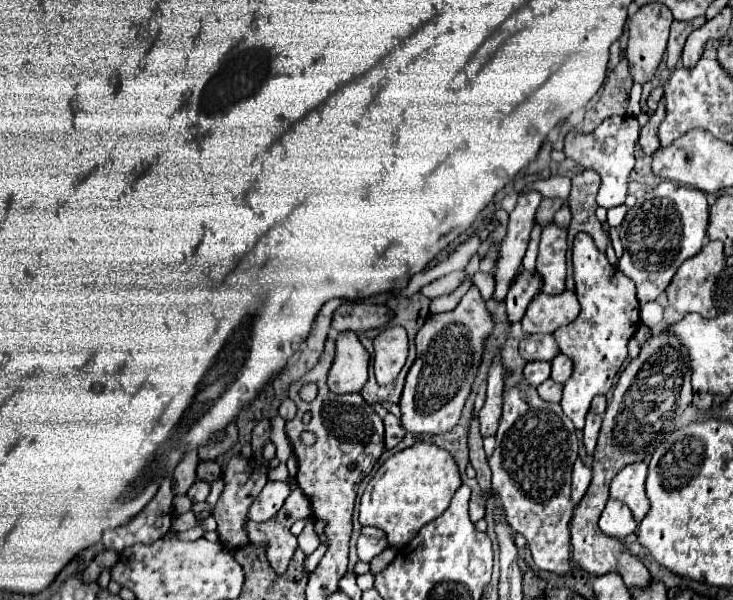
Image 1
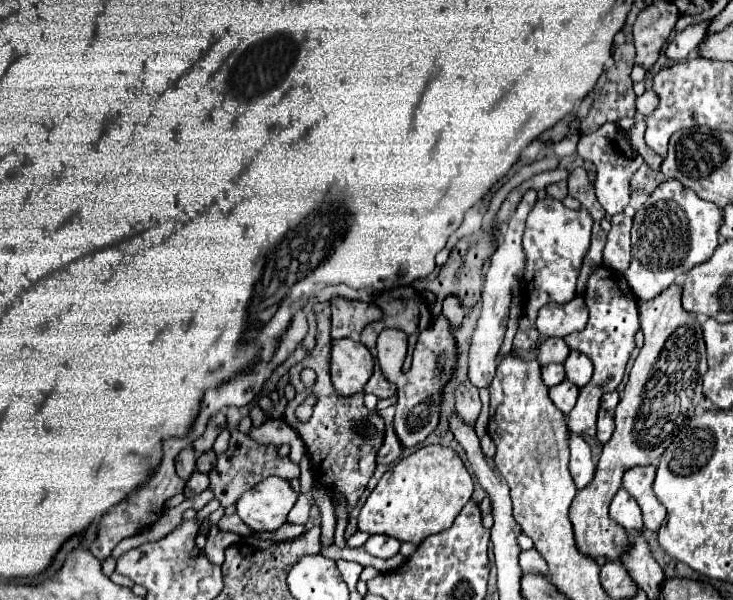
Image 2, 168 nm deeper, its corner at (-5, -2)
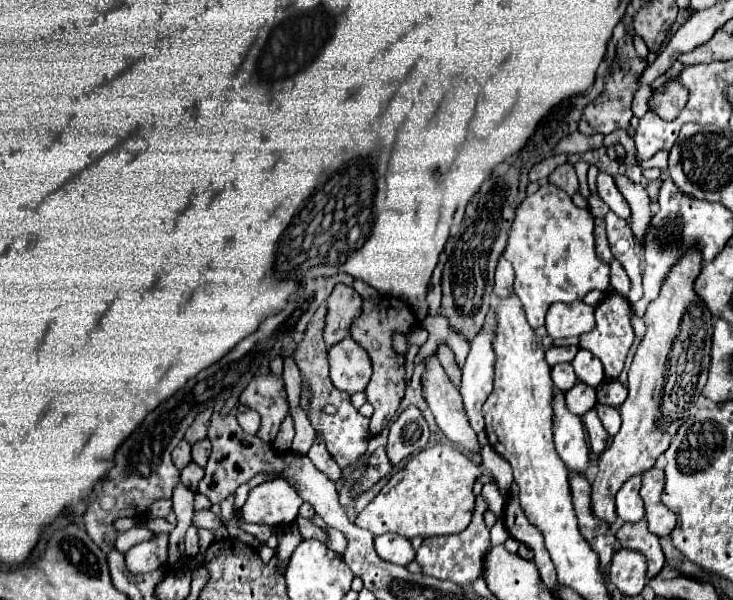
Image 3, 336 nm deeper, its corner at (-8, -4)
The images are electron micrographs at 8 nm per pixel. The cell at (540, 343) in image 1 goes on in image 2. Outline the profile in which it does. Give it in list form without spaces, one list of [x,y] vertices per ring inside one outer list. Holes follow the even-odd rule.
[[[546,338],[544,342],[538,344],[536,360],[540,362],[540,366],[552,364],[552,362],[564,362],[568,352],[570,352],[570,348],[566,346],[566,342],[562,338]]]

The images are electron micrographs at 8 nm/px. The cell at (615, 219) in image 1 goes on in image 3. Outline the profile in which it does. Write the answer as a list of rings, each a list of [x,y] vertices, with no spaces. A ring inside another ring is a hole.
[[[611,210],[607,212],[605,222],[607,222],[607,238],[609,238],[611,252],[623,264],[625,272],[631,278],[629,300],[637,302],[643,294],[643,288],[641,288],[641,260],[639,260],[639,254],[637,254],[637,248],[635,248],[635,238],[633,238],[633,232],[631,232],[631,226]]]

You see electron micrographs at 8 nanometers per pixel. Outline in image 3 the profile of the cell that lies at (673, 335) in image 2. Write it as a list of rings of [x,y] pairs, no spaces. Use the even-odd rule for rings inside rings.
[[[687,250],[677,264],[669,270],[661,284],[659,296],[649,304],[643,316],[647,332],[637,346],[629,368],[627,400],[619,406],[623,424],[611,446],[601,454],[599,474],[593,482],[593,514],[605,522],[615,522],[615,494],[633,474],[643,474],[653,468],[659,454],[663,454],[677,434],[681,422],[689,416],[689,408],[701,396],[707,382],[711,360],[711,336],[713,314],[697,296],[693,282],[703,268],[703,256],[699,250]],[[663,410],[675,410],[679,416],[667,420]]]

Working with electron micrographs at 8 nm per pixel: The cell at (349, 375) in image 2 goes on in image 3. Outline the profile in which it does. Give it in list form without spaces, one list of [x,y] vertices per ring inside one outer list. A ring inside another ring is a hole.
[[[349,336],[329,348],[329,368],[333,386],[347,394],[363,392],[371,378],[369,356]]]

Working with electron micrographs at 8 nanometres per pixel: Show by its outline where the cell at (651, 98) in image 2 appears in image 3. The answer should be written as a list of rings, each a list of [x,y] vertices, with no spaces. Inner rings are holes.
[[[639,86],[639,90],[635,92],[635,98],[633,98],[633,114],[637,118],[641,118],[649,108],[647,108],[647,100],[649,100],[649,94],[651,94],[651,86]]]

